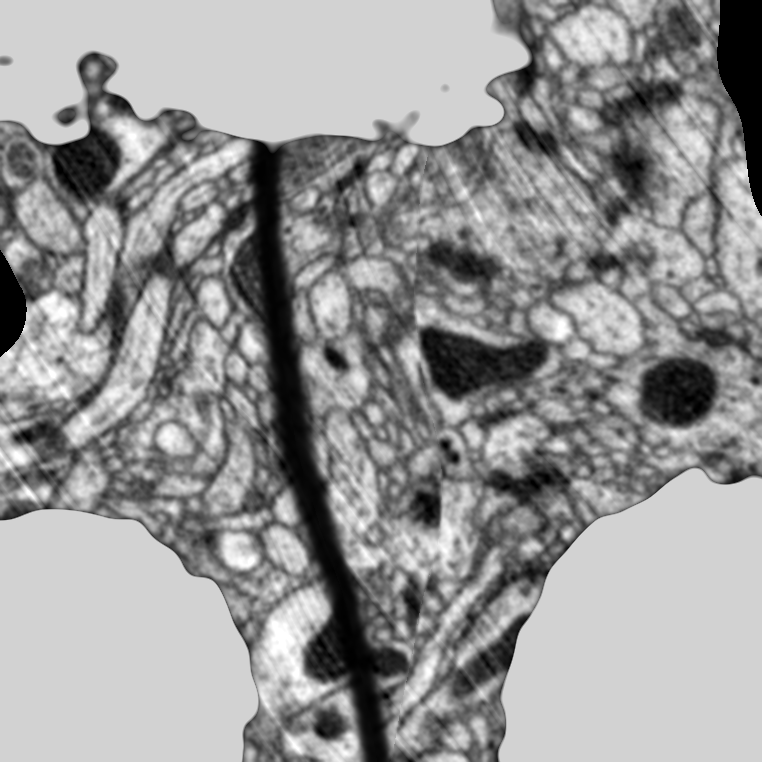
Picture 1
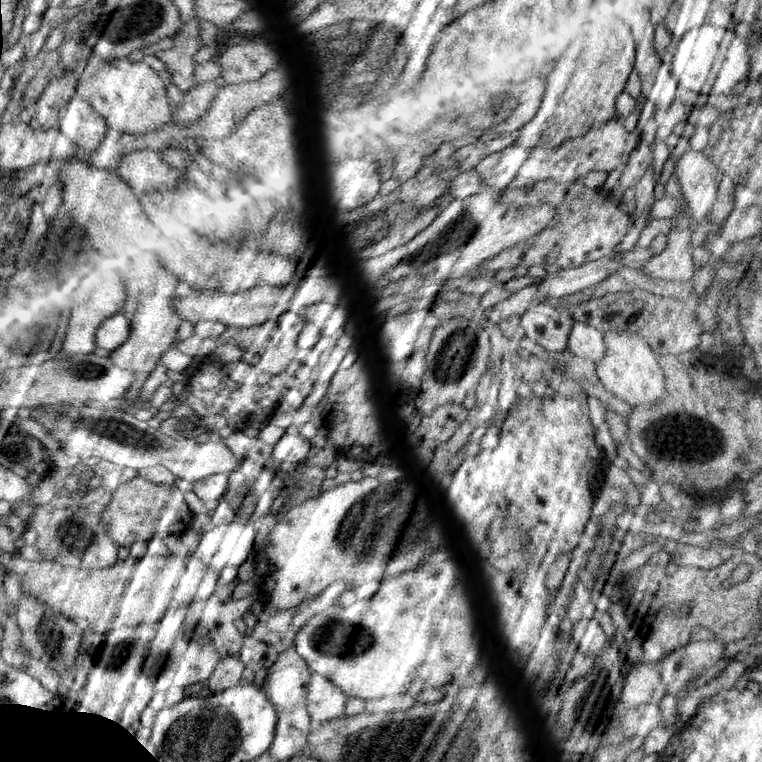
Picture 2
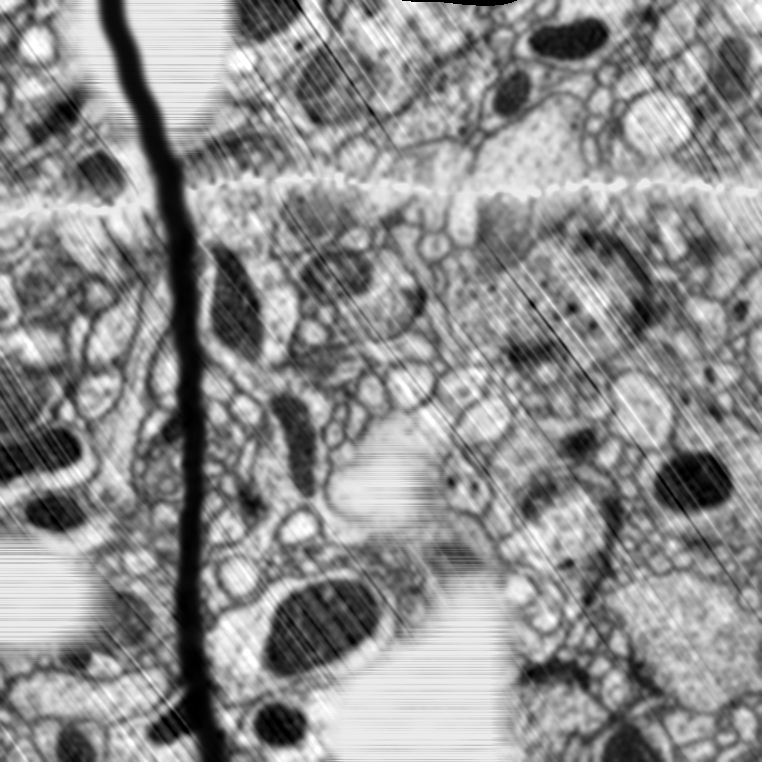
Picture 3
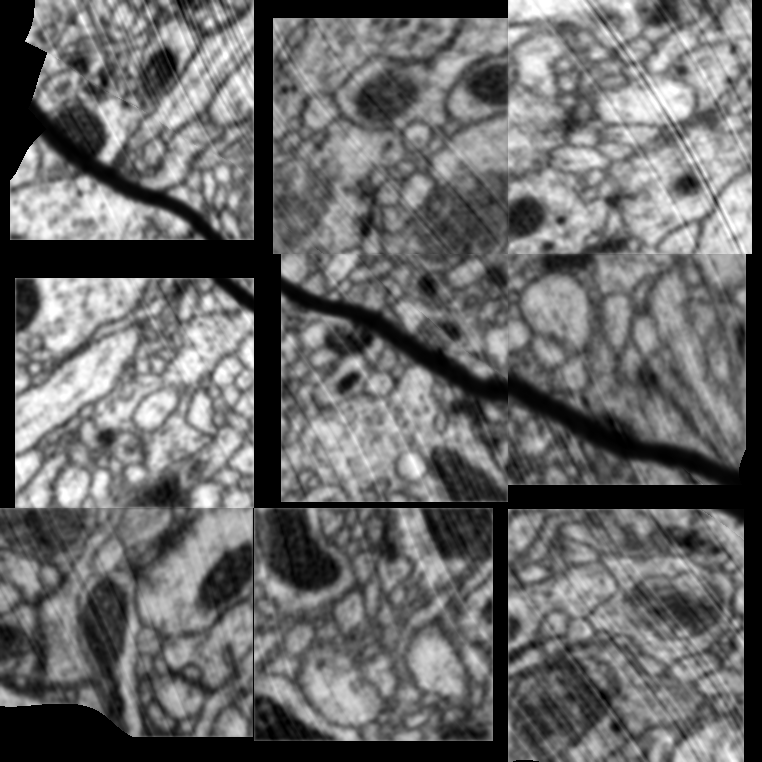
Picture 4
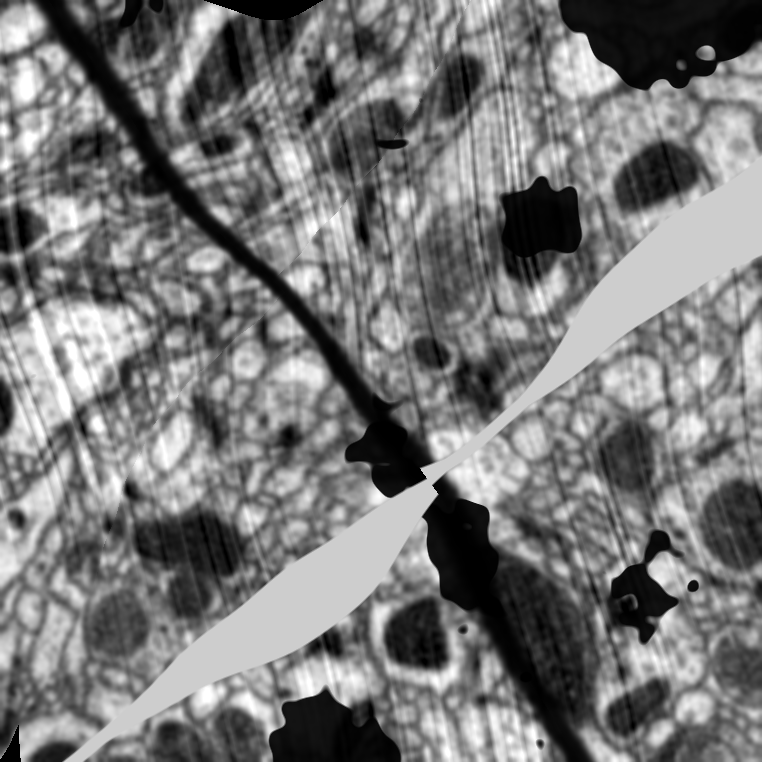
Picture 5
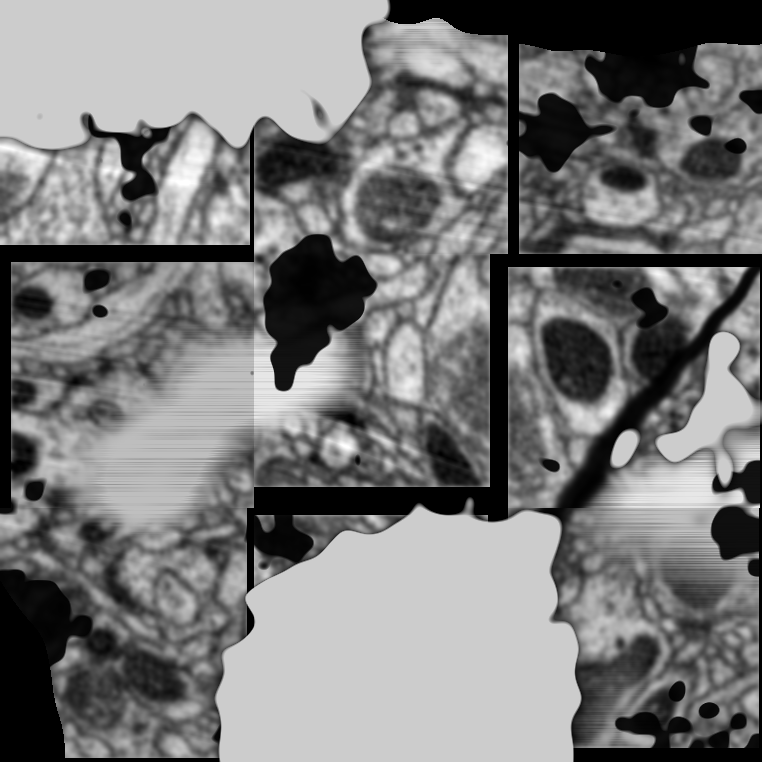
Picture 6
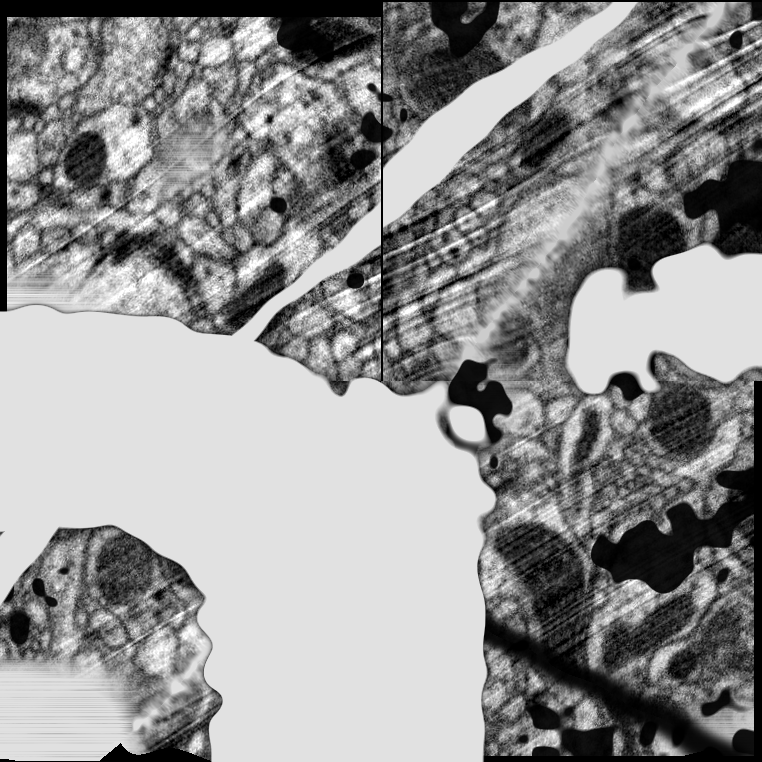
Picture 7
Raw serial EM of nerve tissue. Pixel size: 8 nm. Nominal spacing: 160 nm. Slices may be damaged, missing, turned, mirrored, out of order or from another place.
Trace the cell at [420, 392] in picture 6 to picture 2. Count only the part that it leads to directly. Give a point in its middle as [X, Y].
[403, 336]

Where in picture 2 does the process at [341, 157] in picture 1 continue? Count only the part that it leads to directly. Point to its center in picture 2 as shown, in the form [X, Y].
[500, 110]

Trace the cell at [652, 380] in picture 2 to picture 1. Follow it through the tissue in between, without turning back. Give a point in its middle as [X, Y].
[609, 321]

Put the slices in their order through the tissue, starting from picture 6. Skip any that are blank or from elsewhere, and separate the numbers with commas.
6, 7, 5, 4, 1, 3, 2

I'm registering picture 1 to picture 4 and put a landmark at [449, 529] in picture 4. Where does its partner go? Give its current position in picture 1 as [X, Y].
[462, 553]

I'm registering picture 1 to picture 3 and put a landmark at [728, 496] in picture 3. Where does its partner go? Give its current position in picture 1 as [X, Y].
[730, 403]

